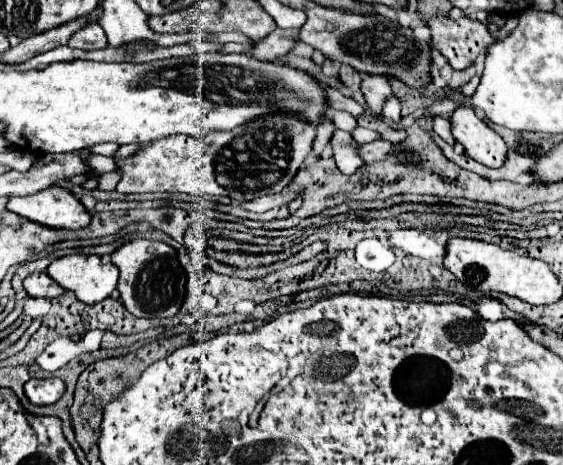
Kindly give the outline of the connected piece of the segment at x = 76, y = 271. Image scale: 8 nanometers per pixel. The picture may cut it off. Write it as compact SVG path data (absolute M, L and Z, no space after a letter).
M67 255L55 259L49 265L47 275L63 289L73 291L81 303L93 305L101 303L115 291L119 269L113 267L113 263L103 265L97 255Z

